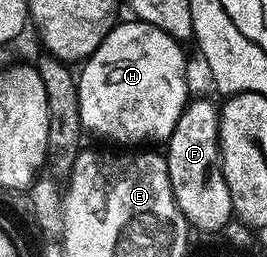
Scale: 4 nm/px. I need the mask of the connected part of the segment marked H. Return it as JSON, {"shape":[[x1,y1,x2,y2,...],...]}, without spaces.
{"shape":[[139,20,131,21,121,21,113,26,112,31,102,40,102,44,98,44,98,48,79,67,81,70,78,70,76,87,80,105,80,125,85,131,93,130,94,133,101,134,112,142,164,144,174,132,184,107,190,101,188,78,184,75,185,47,154,24]]}

